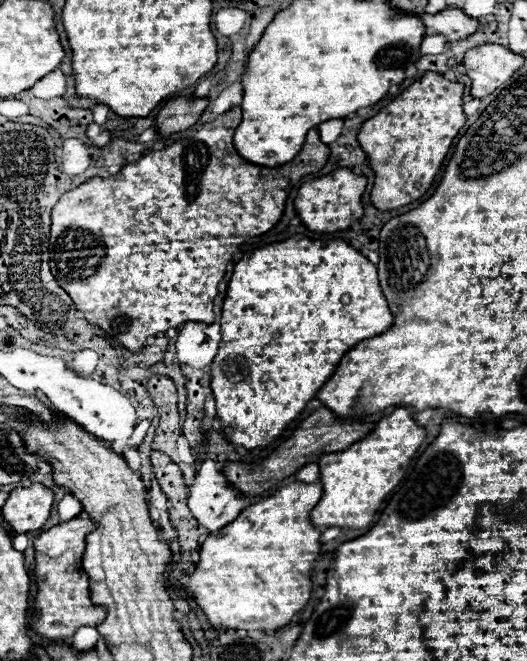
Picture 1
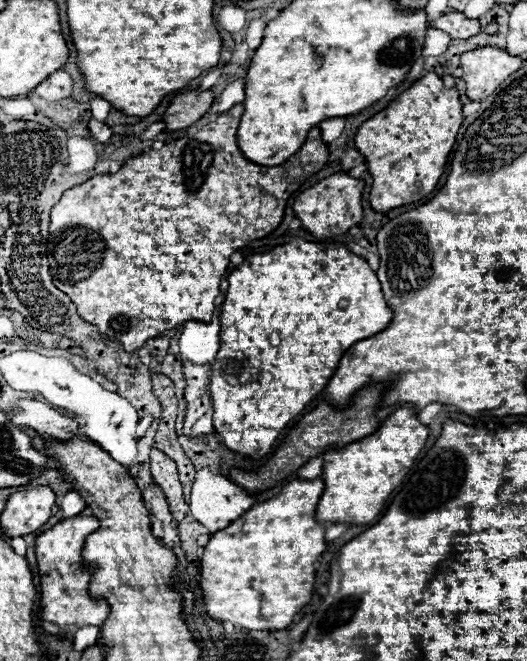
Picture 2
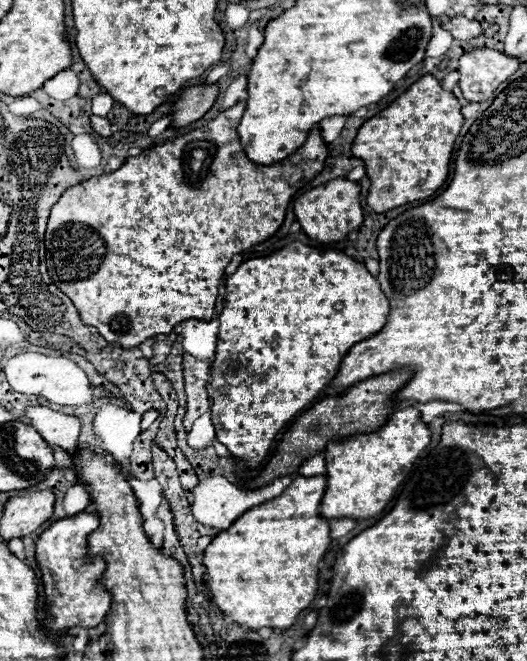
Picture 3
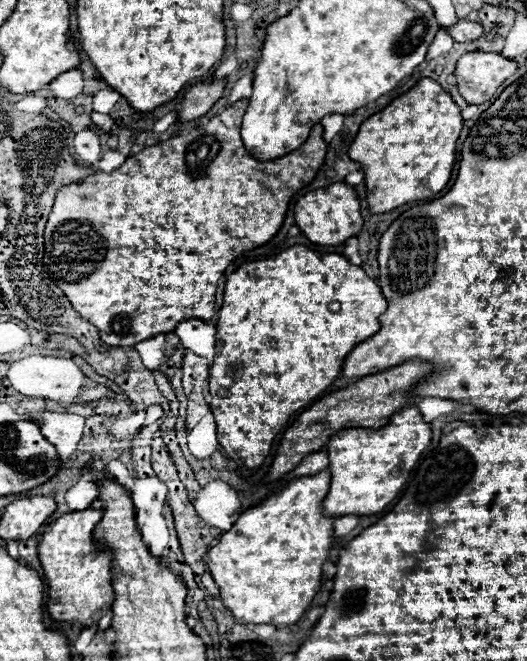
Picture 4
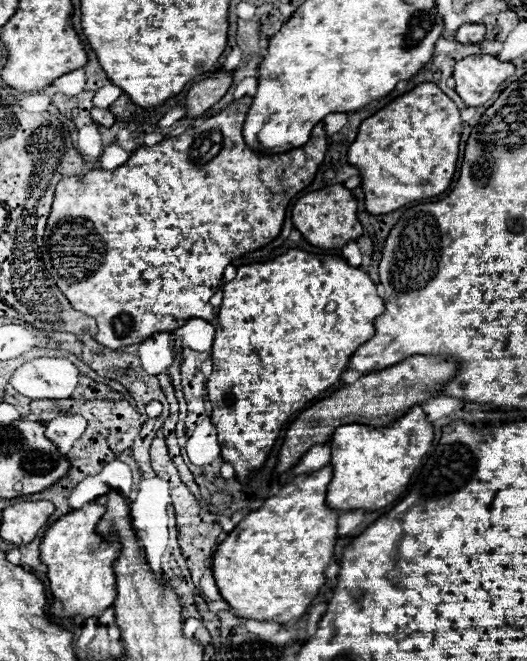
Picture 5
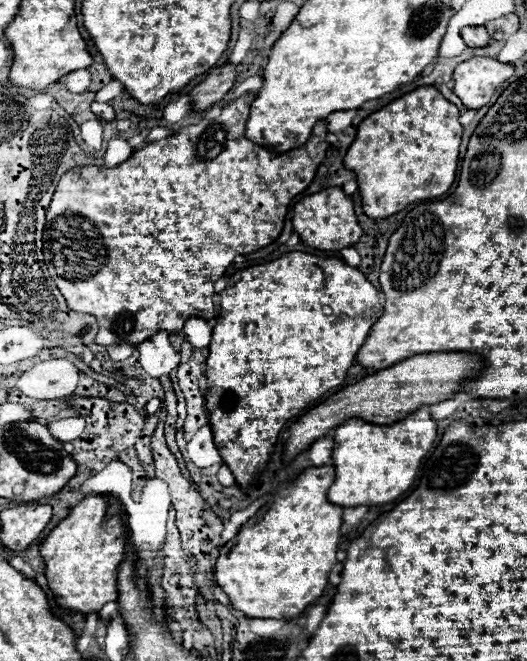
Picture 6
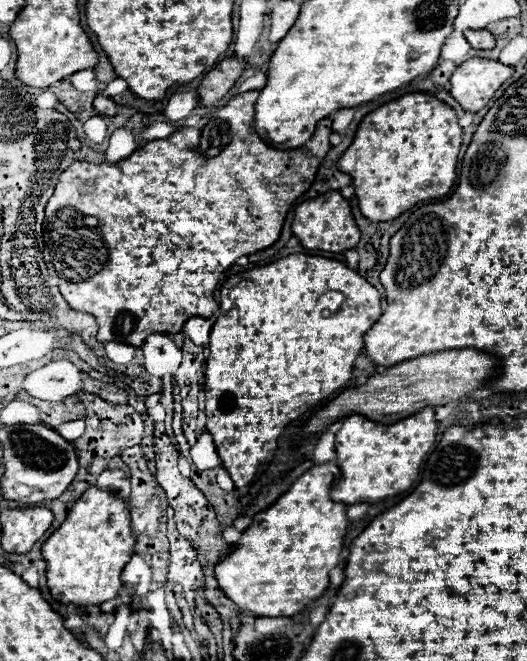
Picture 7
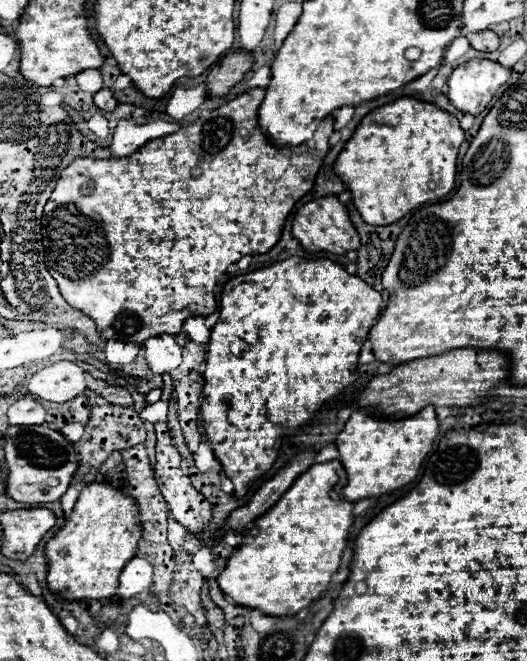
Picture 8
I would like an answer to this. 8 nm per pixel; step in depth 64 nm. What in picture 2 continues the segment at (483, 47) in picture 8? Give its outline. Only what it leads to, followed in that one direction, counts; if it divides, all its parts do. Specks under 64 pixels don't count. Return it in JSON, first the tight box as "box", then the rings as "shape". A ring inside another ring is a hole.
{"box":[430,12,480,40],"shape":[[[462,12],[444,14],[444,16],[436,18],[434,22],[430,22],[430,26],[448,32],[454,40],[466,40],[466,38],[472,38],[472,36],[476,36],[480,32],[478,20],[466,18]]]}

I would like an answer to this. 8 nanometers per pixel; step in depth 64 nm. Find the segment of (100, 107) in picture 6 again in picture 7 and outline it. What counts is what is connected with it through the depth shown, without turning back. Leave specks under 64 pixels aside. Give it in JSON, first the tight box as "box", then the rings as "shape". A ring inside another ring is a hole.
{"box":[94,92,116,116],"shape":[[[102,92],[96,94],[96,98],[94,98],[94,108],[96,108],[98,114],[104,114],[104,116],[114,116],[114,114],[116,114],[116,104],[114,104],[114,100],[108,98],[108,96],[104,96]]]}

